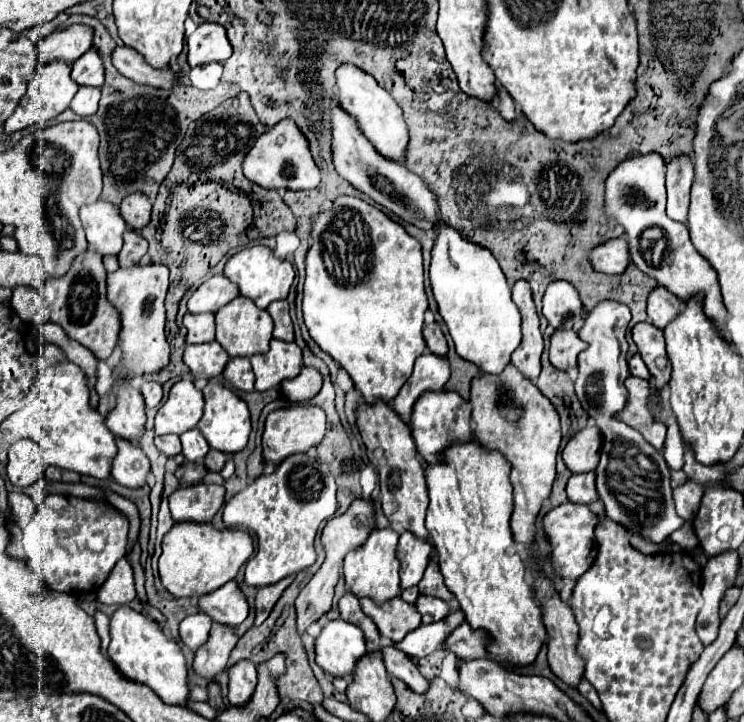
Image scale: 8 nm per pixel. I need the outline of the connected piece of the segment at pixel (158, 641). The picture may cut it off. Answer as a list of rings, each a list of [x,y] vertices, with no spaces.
[[[122,606],[110,618],[110,636],[112,642],[108,648],[108,658],[126,680],[150,686],[150,690],[154,690],[154,694],[170,706],[186,706],[190,700],[190,686],[184,654],[180,646],[164,634],[164,628],[158,622]]]

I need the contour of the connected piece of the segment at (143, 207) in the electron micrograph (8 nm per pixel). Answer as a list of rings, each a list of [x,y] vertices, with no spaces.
[[[134,192],[128,198],[124,198],[124,202],[120,204],[120,214],[130,230],[140,232],[150,222],[152,204],[148,202],[148,198],[144,194]]]

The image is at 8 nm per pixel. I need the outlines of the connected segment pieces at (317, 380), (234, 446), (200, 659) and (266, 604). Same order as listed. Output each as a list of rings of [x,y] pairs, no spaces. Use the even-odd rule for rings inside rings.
[[[302,368],[302,372],[296,378],[282,382],[282,390],[290,402],[312,400],[320,392],[320,388],[322,388],[322,376],[316,368]]]
[[[208,382],[204,388],[204,416],[198,422],[198,430],[204,434],[208,444],[214,450],[234,454],[246,448],[248,436],[250,436],[250,412],[242,398],[238,398],[230,388],[220,384],[220,388],[214,386],[216,382]]]
[[[216,624],[210,632],[210,638],[202,650],[196,650],[196,660],[194,660],[194,670],[202,678],[216,678],[222,670],[226,670],[228,656],[232,648],[238,642],[238,634],[234,632],[232,626],[222,626]]]
[[[294,576],[284,578],[282,582],[276,582],[274,586],[264,586],[256,592],[256,622],[254,624],[262,624],[268,618],[274,604],[282,596],[282,592],[292,584],[292,580],[294,580]]]

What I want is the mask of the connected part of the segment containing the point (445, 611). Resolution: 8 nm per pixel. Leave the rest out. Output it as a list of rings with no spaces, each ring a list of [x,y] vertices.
[[[418,596],[416,608],[422,614],[422,624],[440,622],[442,618],[450,614],[450,608],[446,602],[442,602],[440,598],[430,598],[430,596]]]

